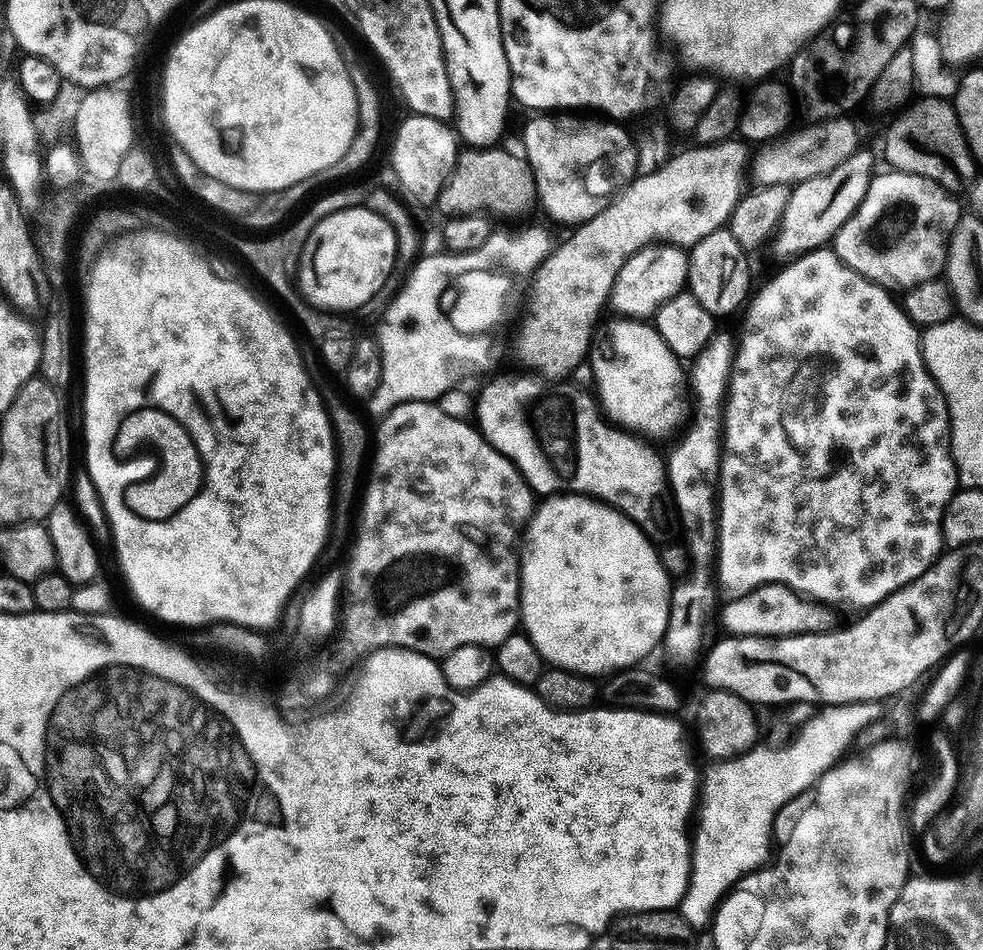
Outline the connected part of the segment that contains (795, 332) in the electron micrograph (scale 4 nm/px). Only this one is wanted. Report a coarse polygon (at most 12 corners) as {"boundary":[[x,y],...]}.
{"boundary":[[831,247],[751,297],[718,584],[867,610],[958,491],[922,332]]}

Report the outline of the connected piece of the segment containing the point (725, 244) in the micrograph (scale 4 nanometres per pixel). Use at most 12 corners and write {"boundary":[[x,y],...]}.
{"boundary":[[727,227],[688,252],[687,291],[717,318],[739,313],[749,253]]}

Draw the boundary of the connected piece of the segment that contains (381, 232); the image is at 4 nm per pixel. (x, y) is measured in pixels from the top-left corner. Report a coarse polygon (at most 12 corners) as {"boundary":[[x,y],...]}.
{"boundary":[[322,218],[300,248],[300,296],[368,306],[395,264],[393,221]]}

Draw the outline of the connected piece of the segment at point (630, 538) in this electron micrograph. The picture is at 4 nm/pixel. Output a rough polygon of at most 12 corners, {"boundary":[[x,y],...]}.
{"boundary":[[583,494],[522,533],[520,618],[551,667],[604,678],[661,647],[657,545]]}

